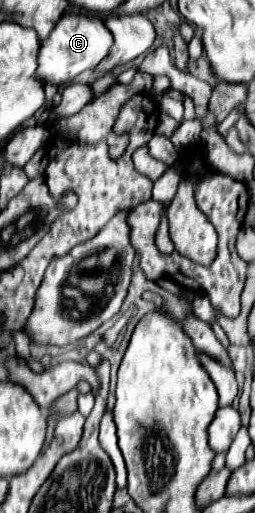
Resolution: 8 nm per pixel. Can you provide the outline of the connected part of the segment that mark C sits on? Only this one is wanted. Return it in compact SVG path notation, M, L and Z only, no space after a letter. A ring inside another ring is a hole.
M62 16L60 22L54 26L50 36L40 44L38 54L38 70L36 76L42 82L50 84L70 84L80 72L94 68L110 50L112 36L110 30L104 28L102 20L90 20L86 16ZM58 80L70 80L70 82L58 82Z

